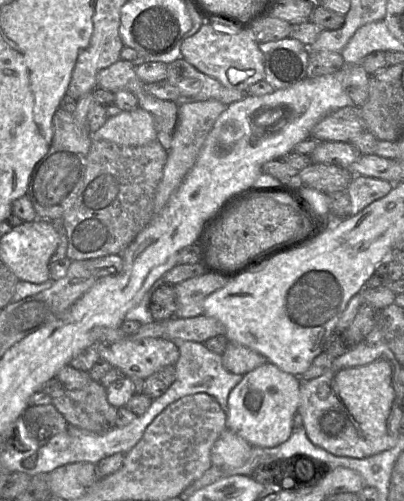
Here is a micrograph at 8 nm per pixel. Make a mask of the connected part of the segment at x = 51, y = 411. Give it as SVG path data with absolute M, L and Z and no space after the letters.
M52 403L29 405L22 417L30 435L40 444L47 444L53 436L67 431L67 421Z

